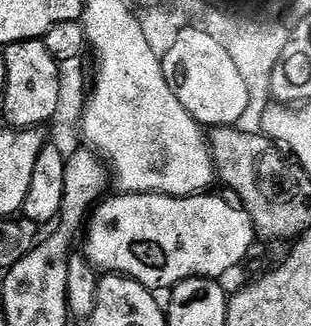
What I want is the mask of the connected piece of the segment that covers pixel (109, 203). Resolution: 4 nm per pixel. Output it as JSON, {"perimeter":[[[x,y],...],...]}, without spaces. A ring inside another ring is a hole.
{"perimeter":[[[213,191],[191,197],[172,197],[166,193],[122,192],[118,192],[116,196],[106,196],[92,210],[87,221],[83,252],[93,268],[98,271],[128,275],[141,285],[146,285],[148,289],[157,291],[161,288],[169,291],[183,279],[224,278],[224,273],[231,272],[253,249],[254,214],[246,211],[240,204],[234,203],[228,196],[216,197]]]}

